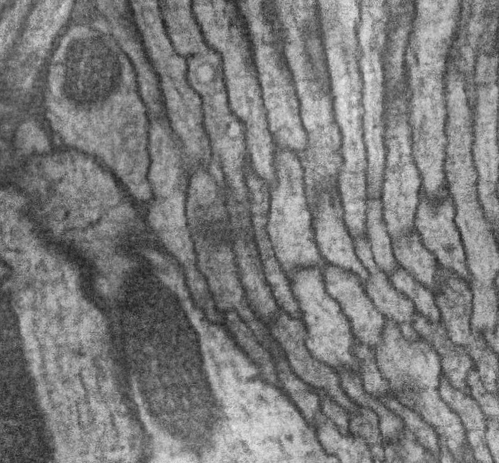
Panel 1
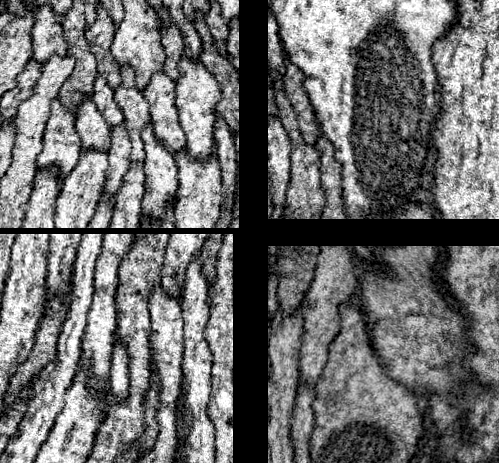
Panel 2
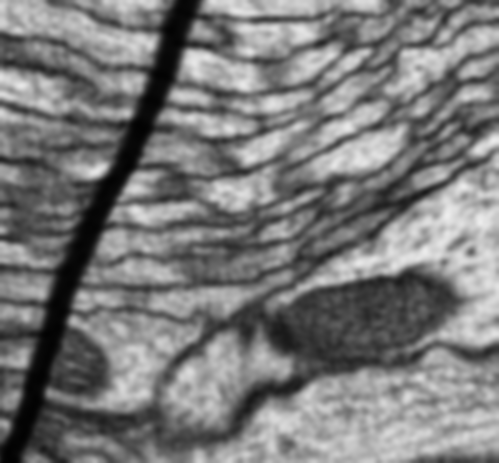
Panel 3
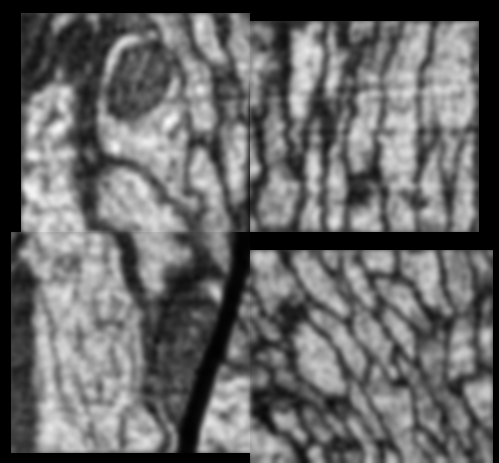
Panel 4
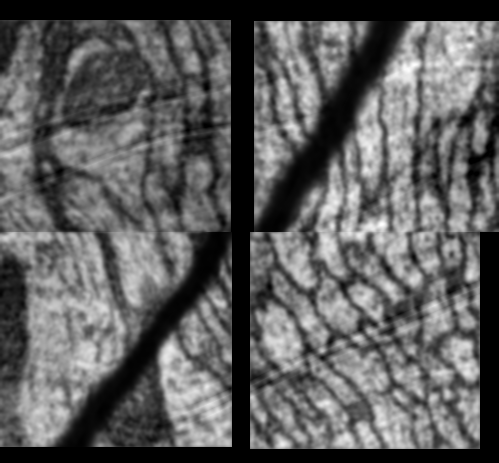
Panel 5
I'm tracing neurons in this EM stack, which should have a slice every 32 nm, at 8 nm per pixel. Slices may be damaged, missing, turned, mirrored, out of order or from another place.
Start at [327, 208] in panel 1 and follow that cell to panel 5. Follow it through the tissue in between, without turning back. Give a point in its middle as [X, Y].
[295, 256]

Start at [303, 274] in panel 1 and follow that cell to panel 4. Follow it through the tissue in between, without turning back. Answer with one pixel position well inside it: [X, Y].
[319, 364]

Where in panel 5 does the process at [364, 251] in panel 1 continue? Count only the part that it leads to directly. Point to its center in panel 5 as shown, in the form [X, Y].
[330, 300]

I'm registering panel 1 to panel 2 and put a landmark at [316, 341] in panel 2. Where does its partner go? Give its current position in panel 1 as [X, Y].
[162, 161]

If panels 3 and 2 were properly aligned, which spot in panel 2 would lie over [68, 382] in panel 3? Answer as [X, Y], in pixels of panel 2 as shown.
[380, 453]

